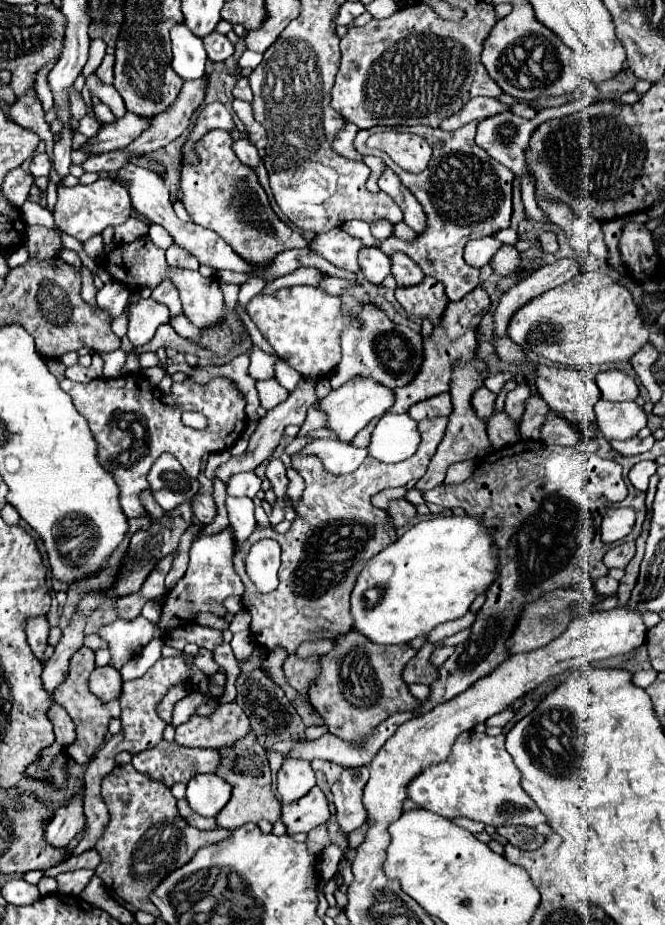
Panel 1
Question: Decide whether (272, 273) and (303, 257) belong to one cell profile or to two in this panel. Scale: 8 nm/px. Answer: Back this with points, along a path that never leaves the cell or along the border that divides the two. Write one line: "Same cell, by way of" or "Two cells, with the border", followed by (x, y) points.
Same cell, by way of (299, 253)

